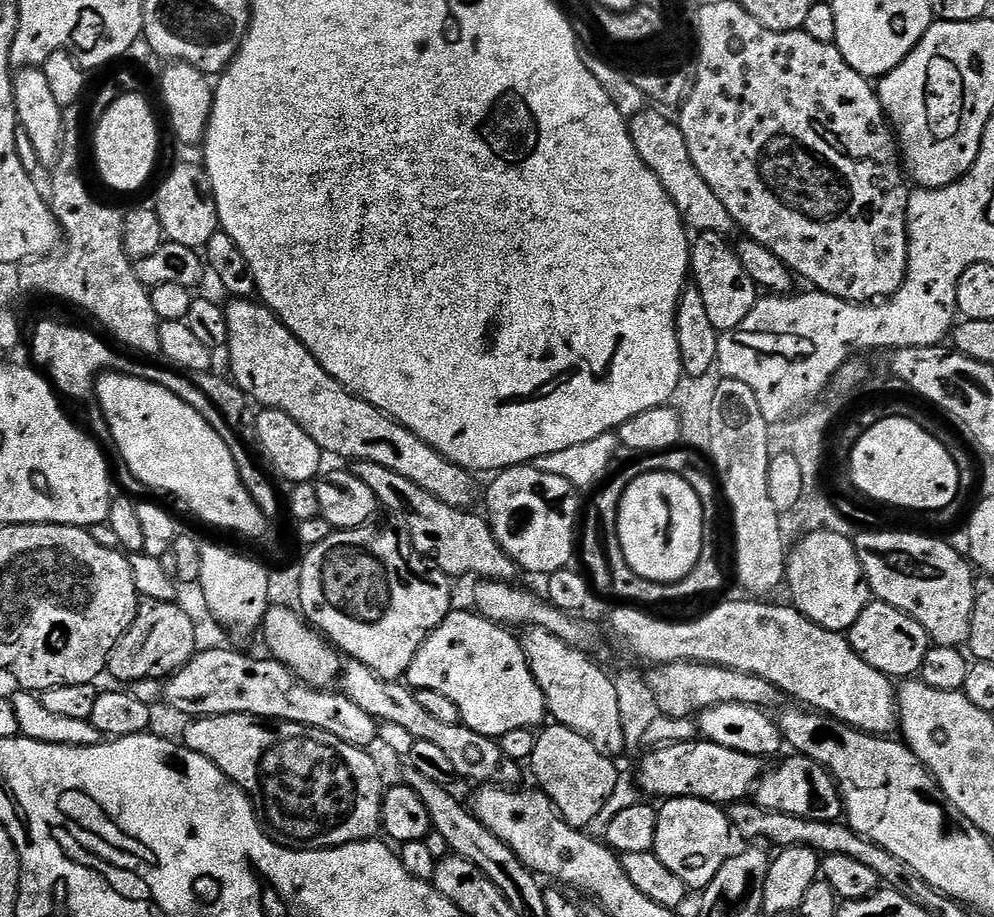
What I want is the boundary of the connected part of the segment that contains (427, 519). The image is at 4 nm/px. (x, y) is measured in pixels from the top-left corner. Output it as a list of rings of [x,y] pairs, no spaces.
[[[358,460],[351,465],[350,471],[359,480],[366,482],[370,490],[374,490],[377,505],[381,509],[389,508],[397,516],[395,519],[402,525],[403,531],[411,535],[416,551],[445,576],[476,576],[480,580],[505,582],[517,579],[516,561],[506,555],[504,547],[498,543],[492,532],[492,525],[483,515],[475,516],[475,511],[451,508],[414,482],[402,478],[402,474],[394,474],[394,470],[386,470],[386,466],[380,466],[378,462]]]

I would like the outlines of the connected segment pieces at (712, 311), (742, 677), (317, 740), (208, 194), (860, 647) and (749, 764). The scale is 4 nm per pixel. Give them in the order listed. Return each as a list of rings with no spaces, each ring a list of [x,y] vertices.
[[[702,232],[690,244],[690,276],[694,287],[702,294],[702,302],[706,302],[710,322],[719,333],[734,331],[746,314],[750,314],[758,299],[757,286],[750,274],[746,274],[735,247],[724,240],[727,239],[719,232]]]
[[[665,664],[651,669],[646,683],[660,705],[663,715],[674,719],[686,719],[719,704],[749,704],[755,708],[773,710],[786,700],[774,682],[758,678],[758,674],[746,674],[742,670],[730,670],[717,664]]]
[[[226,713],[224,716],[198,716],[189,719],[187,722],[189,724],[185,726],[184,737],[182,737],[184,747],[190,749],[191,752],[202,754],[210,762],[214,762],[214,766],[218,766],[218,770],[222,770],[222,774],[229,776],[248,795],[252,807],[256,809],[256,814],[260,818],[261,825],[266,829],[268,835],[285,849],[319,850],[321,848],[341,848],[344,844],[373,839],[381,831],[380,815],[384,805],[386,783],[384,784],[383,778],[380,777],[380,768],[376,765],[375,758],[371,756],[371,751],[355,748],[324,730],[308,728],[306,725],[300,724],[265,722],[263,719],[256,719],[254,716],[248,716],[245,713]]]
[[[199,163],[180,164],[161,182],[156,192],[154,207],[158,222],[162,222],[165,237],[178,246],[197,250],[207,249],[210,238],[220,228],[216,199],[210,186],[208,171]]]
[[[878,599],[869,602],[858,614],[858,622],[848,629],[846,639],[866,663],[889,678],[915,677],[930,647],[928,631],[914,617]]]
[[[695,738],[648,750],[640,760],[638,787],[641,793],[649,792],[659,798],[693,796],[712,804],[731,806],[747,801],[755,793],[765,771],[766,764],[761,757],[730,750],[730,746],[718,746],[713,740]]]

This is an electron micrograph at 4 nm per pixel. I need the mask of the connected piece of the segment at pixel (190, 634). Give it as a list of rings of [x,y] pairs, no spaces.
[[[141,599],[140,609],[136,611],[136,621],[130,626],[130,630],[126,633],[110,654],[108,659],[107,675],[113,676],[116,680],[121,680],[121,685],[132,686],[135,680],[160,680],[171,677],[175,673],[179,673],[185,669],[193,660],[198,652],[196,646],[196,624],[192,621],[192,616],[184,608],[179,608],[179,603],[162,602],[161,600],[145,600]]]

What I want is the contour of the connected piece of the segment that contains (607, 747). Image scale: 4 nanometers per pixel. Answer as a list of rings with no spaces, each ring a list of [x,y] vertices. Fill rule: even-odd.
[[[525,627],[523,632],[522,643],[524,653],[528,659],[530,670],[542,690],[544,700],[548,704],[548,716],[555,723],[563,724],[565,728],[582,734],[582,738],[594,742],[595,748],[604,755],[618,758],[622,752],[625,753],[627,747],[620,720],[620,707],[618,705],[615,679],[612,676],[609,677],[596,665],[591,660],[593,657],[589,653],[580,652],[577,648],[571,648],[566,642],[562,642],[562,638],[558,638],[541,628]]]

